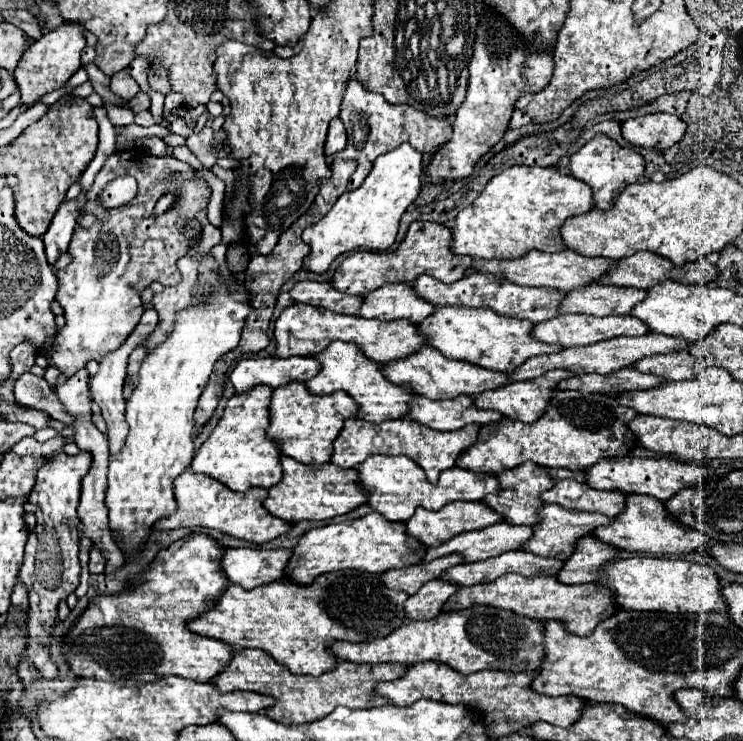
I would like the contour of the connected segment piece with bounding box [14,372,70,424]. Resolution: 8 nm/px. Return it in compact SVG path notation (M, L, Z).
M30 372L22 374L16 380L14 396L16 396L18 404L24 404L24 406L30 406L30 408L36 408L36 410L44 410L54 420L60 420L64 424L70 422L68 414L62 410L62 404L58 402L56 394L52 392L52 388L48 386L48 382L44 378L38 378Z

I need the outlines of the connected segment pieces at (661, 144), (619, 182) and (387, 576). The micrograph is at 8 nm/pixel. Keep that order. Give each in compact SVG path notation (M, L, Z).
M666 112L636 116L622 122L622 136L626 142L660 152L674 146L684 136L684 132L686 124L682 118Z
M596 134L588 140L576 154L570 158L570 174L582 182L586 182L594 192L594 208L608 210L614 206L614 198L622 192L628 184L634 184L644 174L644 158L634 152L632 148L620 146L606 134Z
M450 554L432 562L414 564L410 568L398 568L398 570L386 570L380 574L382 584L390 586L392 590L402 590L406 594L416 594L424 582L436 580L446 568L464 562L460 554Z

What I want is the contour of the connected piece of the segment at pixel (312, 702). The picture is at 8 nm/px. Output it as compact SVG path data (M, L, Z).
M242 648L236 650L228 666L216 674L212 680L220 692L232 690L250 690L258 694L266 694L274 698L274 706L266 708L266 716L280 722L280 724L304 724L310 720L318 720L328 716L336 706L346 708L374 708L388 704L384 698L372 696L372 690L378 682L396 680L404 674L406 666L402 664L354 664L354 662L338 662L336 668L316 676L294 676L288 672L286 666L278 664L272 656L262 650Z

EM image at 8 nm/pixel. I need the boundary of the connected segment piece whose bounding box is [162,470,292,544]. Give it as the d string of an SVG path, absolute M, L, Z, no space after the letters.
M186 470L174 480L174 496L176 496L178 510L170 518L164 518L166 526L162 526L162 530L200 526L200 528L210 528L210 530L230 534L234 538L240 538L252 544L270 542L272 538L286 534L292 524L286 520L274 518L272 514L266 512L266 508L262 506L262 500L266 498L266 494L268 494L266 488L250 488L246 492L232 492L220 482L216 482L214 478Z

